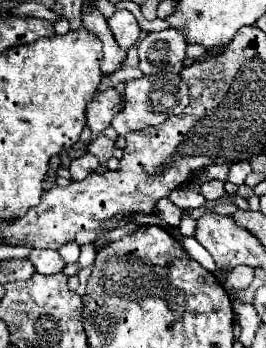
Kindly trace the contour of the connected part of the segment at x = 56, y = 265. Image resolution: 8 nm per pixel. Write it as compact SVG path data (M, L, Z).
M33 250L29 260L35 264L39 274L57 274L65 268L65 260L57 250Z

